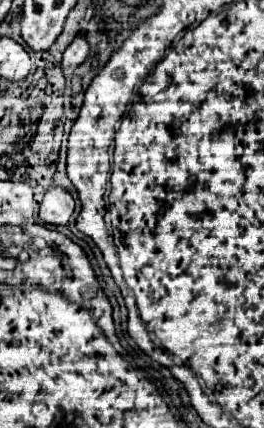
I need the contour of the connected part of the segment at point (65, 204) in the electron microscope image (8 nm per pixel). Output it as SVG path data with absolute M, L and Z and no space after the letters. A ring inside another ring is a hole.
M50 187L40 203L40 219L48 225L66 225L74 211L74 199L66 187Z

